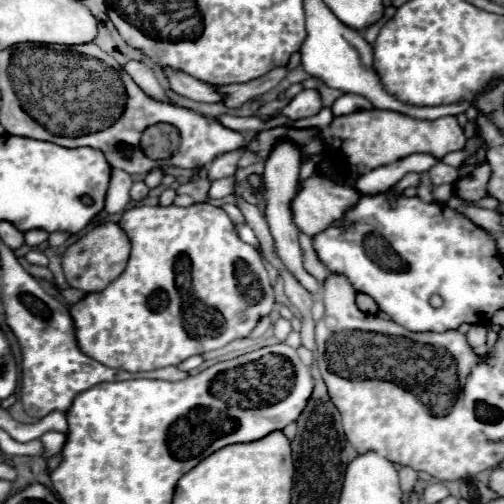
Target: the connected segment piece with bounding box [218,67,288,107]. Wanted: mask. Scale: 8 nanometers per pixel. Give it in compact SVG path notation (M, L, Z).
M276 67L270 73L262 75L260 79L252 79L252 81L242 83L242 85L224 85L224 87L218 87L218 89L226 95L224 105L240 107L242 103L246 103L246 101L270 91L272 87L276 87L286 73L288 73L288 67Z

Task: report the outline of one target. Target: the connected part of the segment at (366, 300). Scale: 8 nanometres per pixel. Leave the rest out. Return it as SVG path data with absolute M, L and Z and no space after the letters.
M358 293L358 295L356 295L356 305L360 307L360 311L370 313L370 315L374 315L374 313L378 311L376 301L374 301L370 295L366 295L366 293Z

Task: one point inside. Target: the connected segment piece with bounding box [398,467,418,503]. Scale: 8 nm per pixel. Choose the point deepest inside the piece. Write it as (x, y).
(408, 477)

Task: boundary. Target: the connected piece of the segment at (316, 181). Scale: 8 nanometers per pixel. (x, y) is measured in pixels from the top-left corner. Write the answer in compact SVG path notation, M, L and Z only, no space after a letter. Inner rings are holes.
M314 175L302 183L302 191L292 201L294 223L302 233L316 237L320 231L326 231L328 227L336 227L336 225L344 223L346 213L352 207L356 207L358 199L360 199L360 193L354 187L338 185L332 179L326 179L324 175Z

